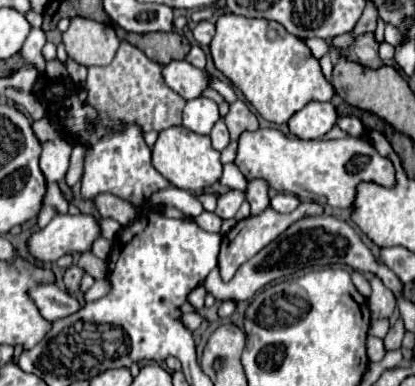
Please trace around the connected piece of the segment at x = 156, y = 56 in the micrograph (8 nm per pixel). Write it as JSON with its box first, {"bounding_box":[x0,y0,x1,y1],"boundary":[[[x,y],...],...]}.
{"bounding_box":[128,32,190,64],"boundary":[[[128,32],[128,42],[138,46],[150,60],[158,64],[168,64],[170,60],[184,60],[190,42],[178,34],[178,32],[154,32],[154,34],[130,34]]]}

